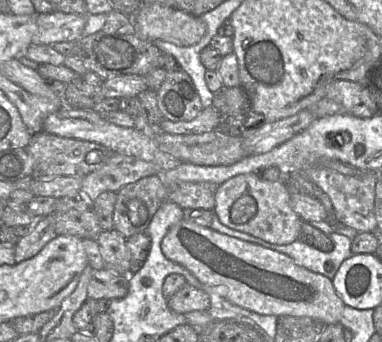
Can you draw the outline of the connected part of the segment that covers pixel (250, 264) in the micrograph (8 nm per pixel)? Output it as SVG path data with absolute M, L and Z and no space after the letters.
M185 219L165 235L161 250L166 258L186 268L202 284L246 310L276 317L310 317L326 325L340 323L346 305L332 281L299 266L283 253L221 234Z

